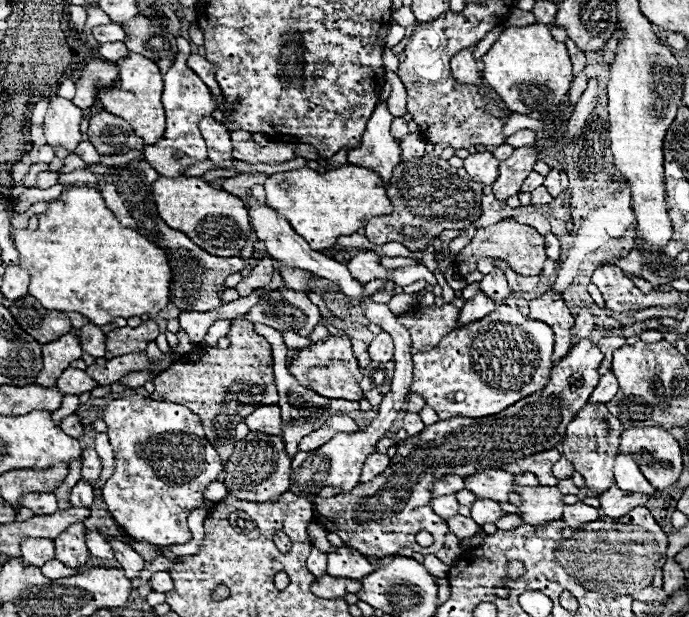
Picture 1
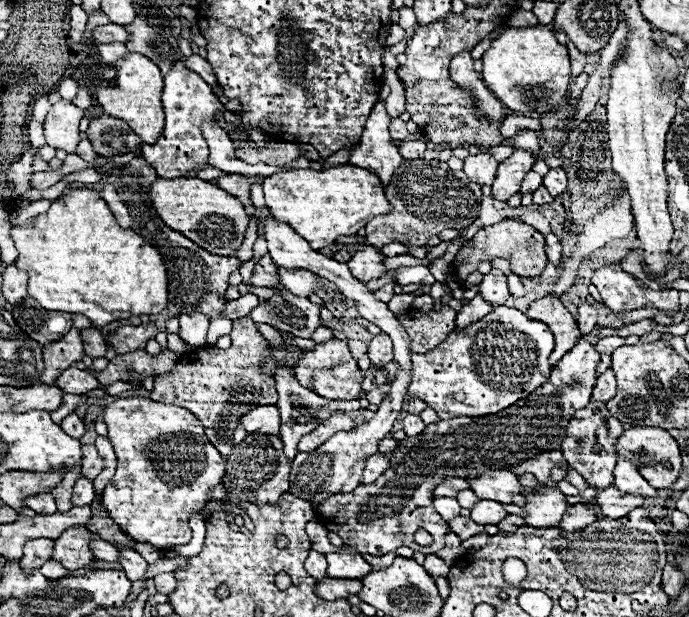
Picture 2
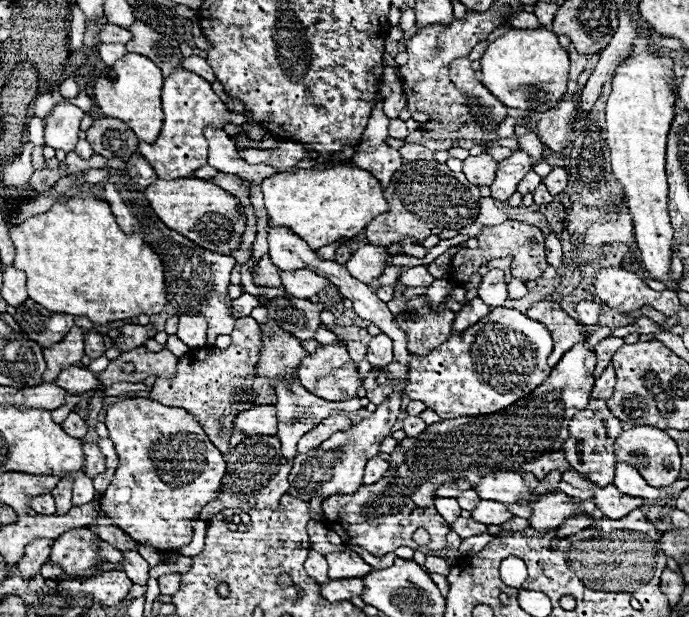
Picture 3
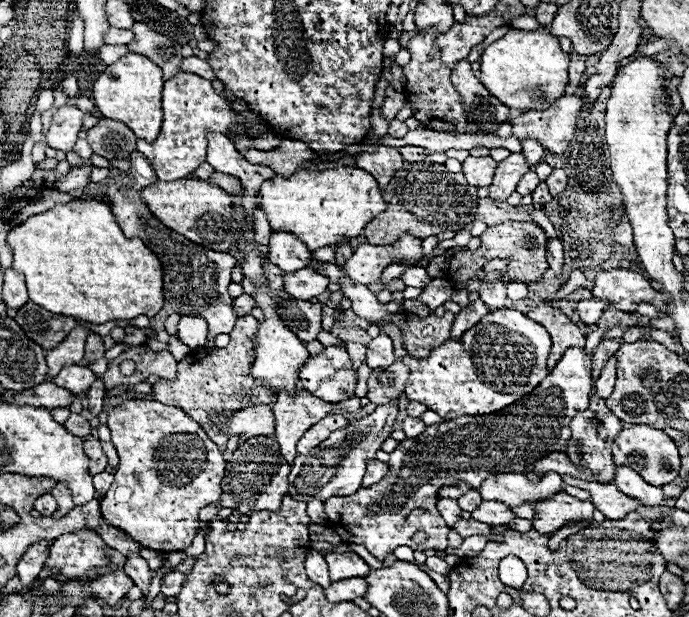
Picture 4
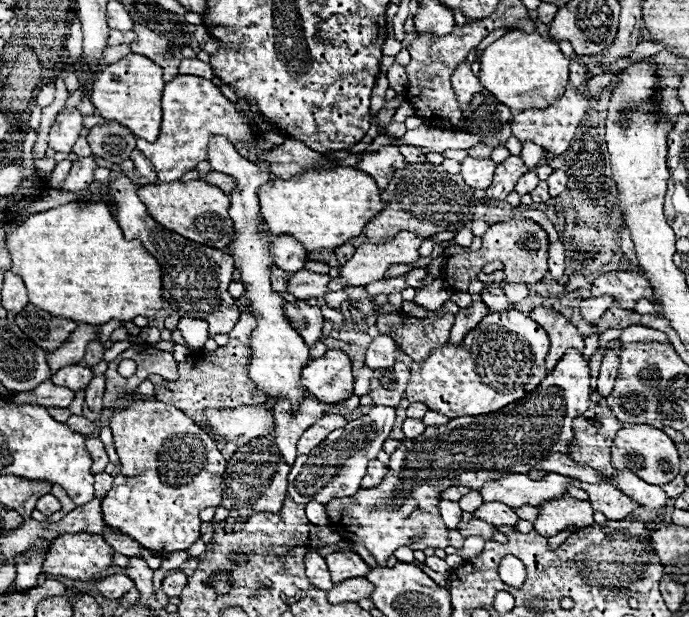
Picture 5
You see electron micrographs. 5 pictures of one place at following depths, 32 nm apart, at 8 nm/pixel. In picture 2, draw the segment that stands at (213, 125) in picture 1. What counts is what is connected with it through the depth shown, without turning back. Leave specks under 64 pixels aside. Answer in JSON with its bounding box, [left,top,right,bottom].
[202,122,311,178]

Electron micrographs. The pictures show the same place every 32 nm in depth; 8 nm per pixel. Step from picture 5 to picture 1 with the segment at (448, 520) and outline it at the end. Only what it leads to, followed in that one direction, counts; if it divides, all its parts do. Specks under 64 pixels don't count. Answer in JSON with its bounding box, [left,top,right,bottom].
[432,496,458,520]

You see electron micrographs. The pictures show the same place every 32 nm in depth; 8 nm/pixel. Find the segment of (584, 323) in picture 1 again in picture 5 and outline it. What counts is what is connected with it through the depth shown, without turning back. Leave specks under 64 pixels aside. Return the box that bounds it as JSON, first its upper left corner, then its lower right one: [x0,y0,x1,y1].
[580,296,616,322]

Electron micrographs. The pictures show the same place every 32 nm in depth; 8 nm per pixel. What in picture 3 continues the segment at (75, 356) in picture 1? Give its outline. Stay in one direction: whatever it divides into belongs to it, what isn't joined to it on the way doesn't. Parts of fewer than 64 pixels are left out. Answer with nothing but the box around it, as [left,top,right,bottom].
[44,328,84,382]

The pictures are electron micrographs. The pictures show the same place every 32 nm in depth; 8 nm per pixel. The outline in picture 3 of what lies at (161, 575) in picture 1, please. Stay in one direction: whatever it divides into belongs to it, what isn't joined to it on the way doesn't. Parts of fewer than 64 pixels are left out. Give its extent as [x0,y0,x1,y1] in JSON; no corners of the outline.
[158,574,180,596]

